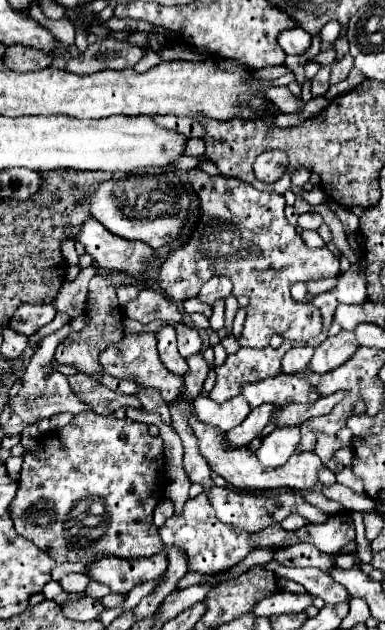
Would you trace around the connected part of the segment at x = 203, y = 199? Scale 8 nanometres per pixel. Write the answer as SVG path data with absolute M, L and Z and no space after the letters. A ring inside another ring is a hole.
M190 170L192 188L196 190L200 198L200 222L190 236L188 244L180 246L172 254L168 254L164 266L160 268L160 288L168 294L168 298L182 302L188 298L198 296L198 290L204 282L208 282L212 276L228 276L234 282L234 296L246 296L250 304L246 306L246 322L242 336L238 336L240 346L250 348L266 348L272 334L280 334L290 340L310 340L316 338L322 332L322 314L312 304L300 304L294 302L290 296L290 288L296 282L310 282L310 280L322 280L322 278L336 278L340 274L340 262L328 248L308 248L294 226L288 224L284 218L284 196L266 190L260 192L254 186L228 178L228 176L208 176L202 170Z

